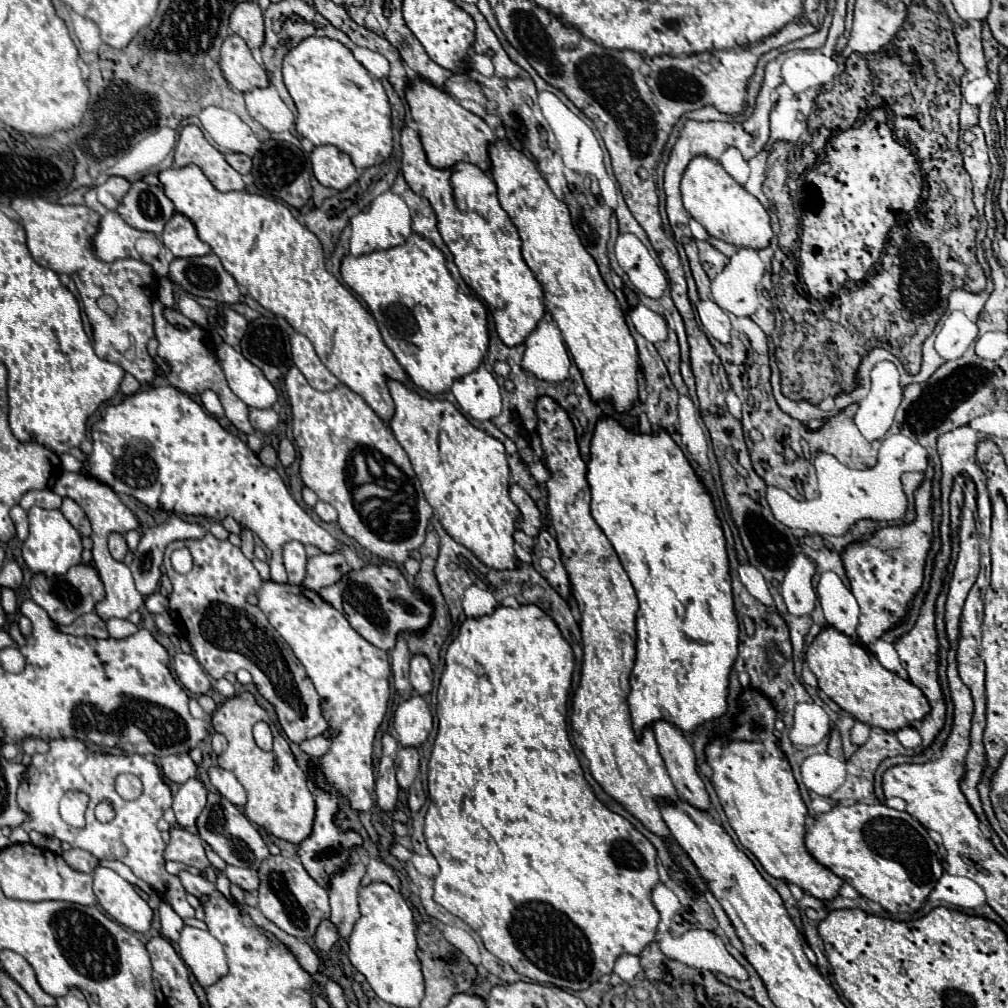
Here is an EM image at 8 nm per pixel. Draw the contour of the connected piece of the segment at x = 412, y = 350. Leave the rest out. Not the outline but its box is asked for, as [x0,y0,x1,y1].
[341,234,489,394]

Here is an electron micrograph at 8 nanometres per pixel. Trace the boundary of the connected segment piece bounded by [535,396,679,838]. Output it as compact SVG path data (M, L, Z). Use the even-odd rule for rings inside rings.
M539 396L535 412L539 420L537 432L541 438L545 466L549 470L545 488L549 494L547 508L551 528L581 614L579 626L583 638L583 664L579 688L573 696L571 736L587 756L589 770L603 790L621 802L633 816L637 816L645 828L661 838L667 838L669 830L661 820L655 798L659 796L677 800L679 796L671 784L671 778L667 776L663 758L653 738L653 730L645 728L641 738L637 738L627 708L629 676L635 662L635 614L639 608L637 596L611 542L595 524L595 520L591 520L591 492L585 480L587 464L581 458L575 426L569 414L551 396Z

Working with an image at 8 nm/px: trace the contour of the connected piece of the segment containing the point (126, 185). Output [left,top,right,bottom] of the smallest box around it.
[97,176,133,210]

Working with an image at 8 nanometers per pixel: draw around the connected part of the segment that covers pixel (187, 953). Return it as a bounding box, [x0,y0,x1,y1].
[177,926,227,988]

